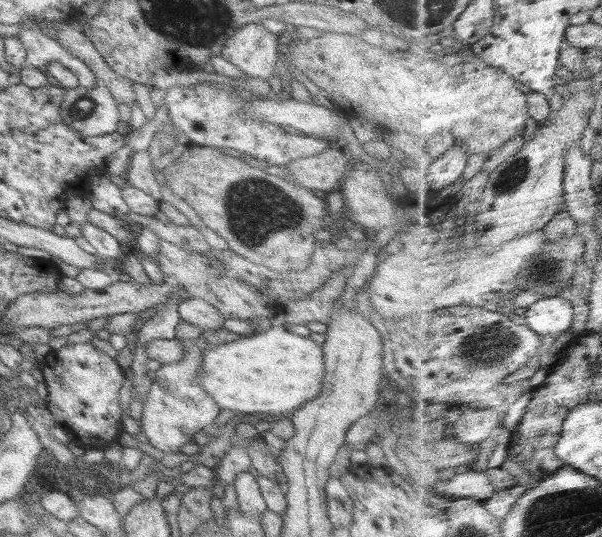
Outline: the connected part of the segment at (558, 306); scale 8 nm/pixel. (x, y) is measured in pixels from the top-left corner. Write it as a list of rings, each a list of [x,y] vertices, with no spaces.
[[[559,296],[541,298],[527,309],[520,317],[525,317],[524,322],[540,336],[558,337],[574,324],[573,302]]]

